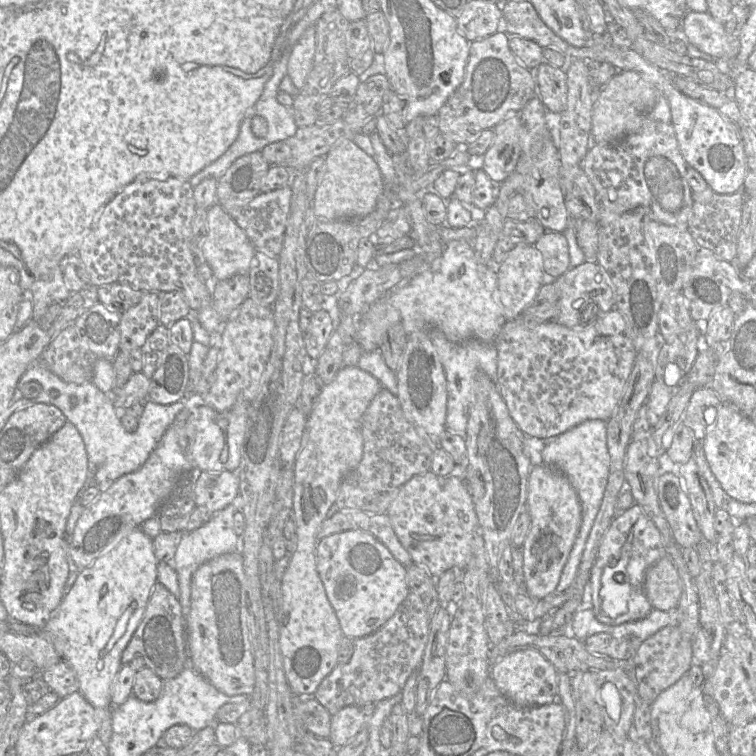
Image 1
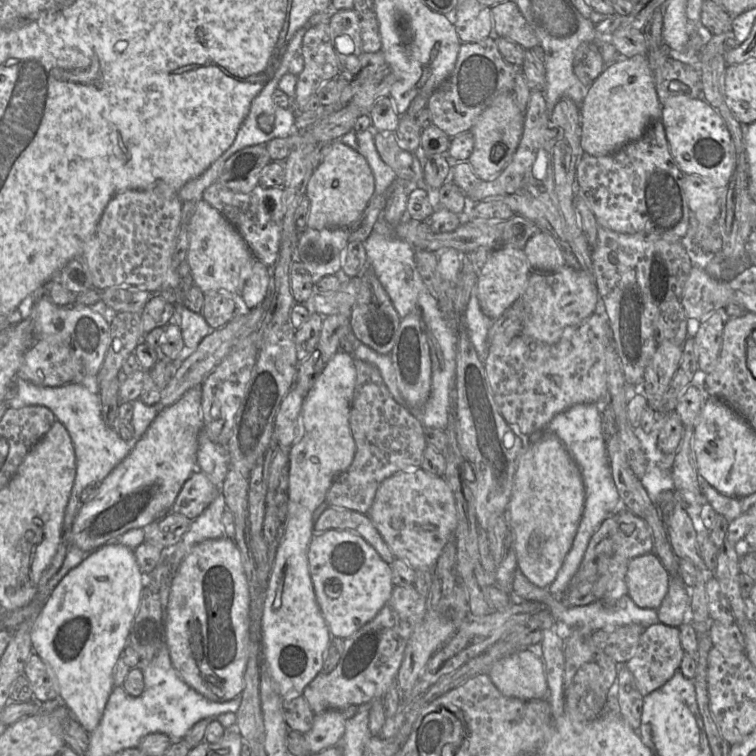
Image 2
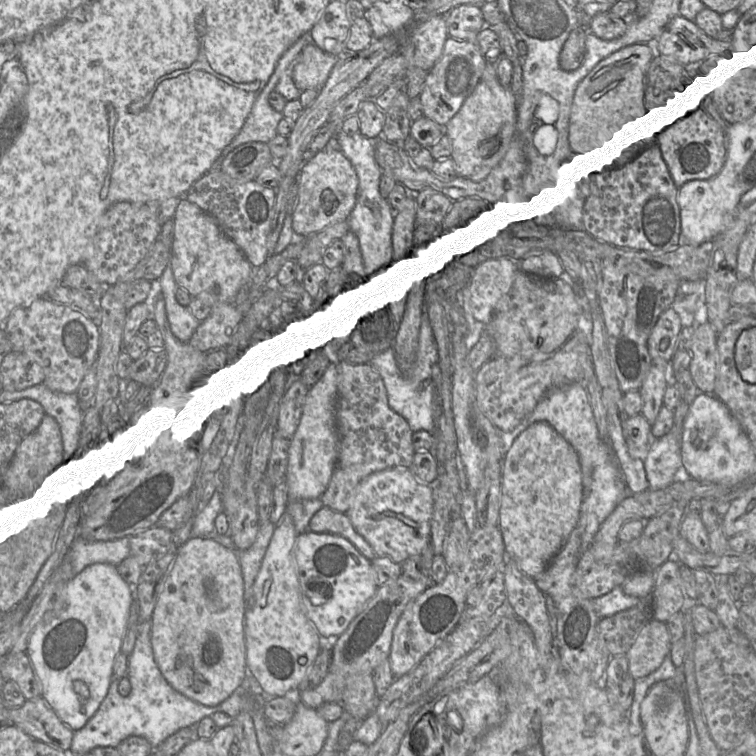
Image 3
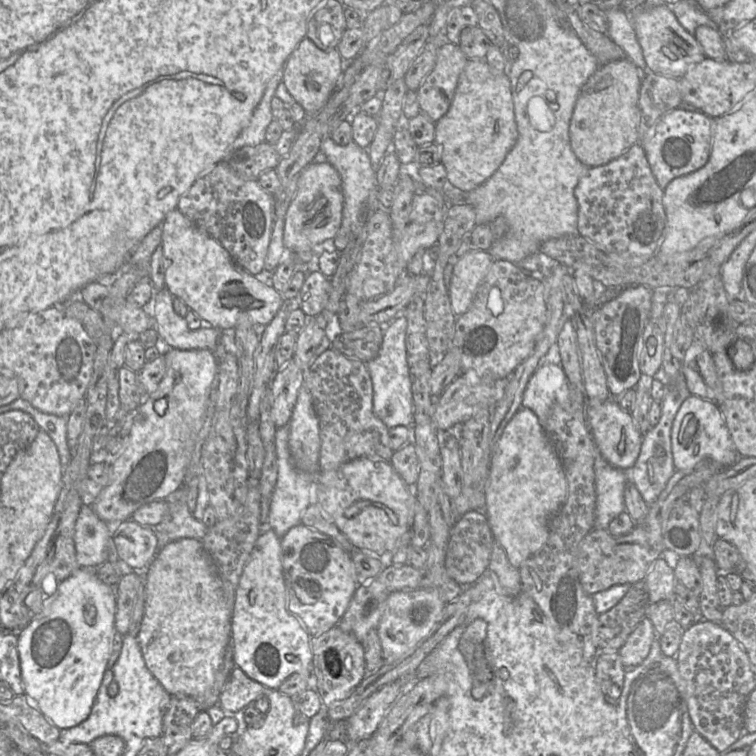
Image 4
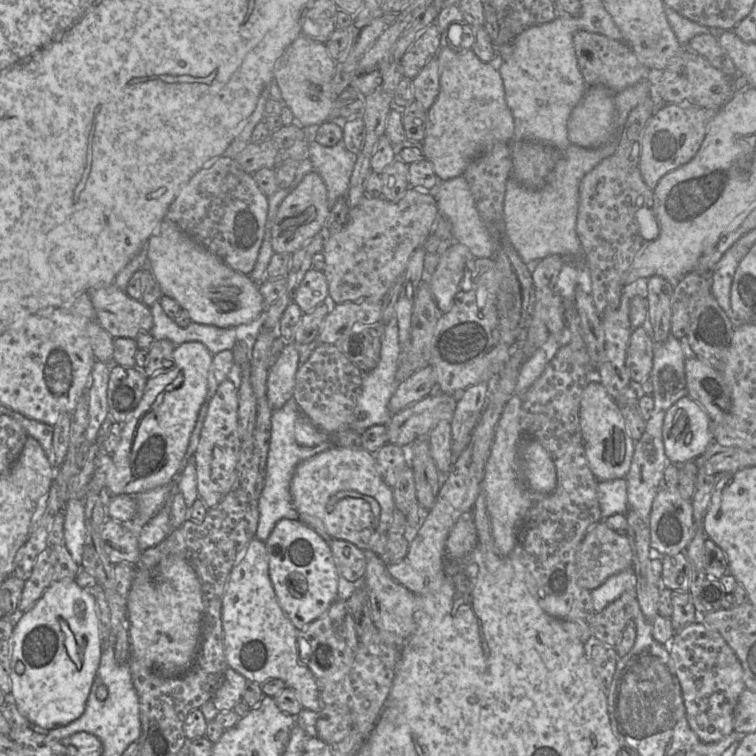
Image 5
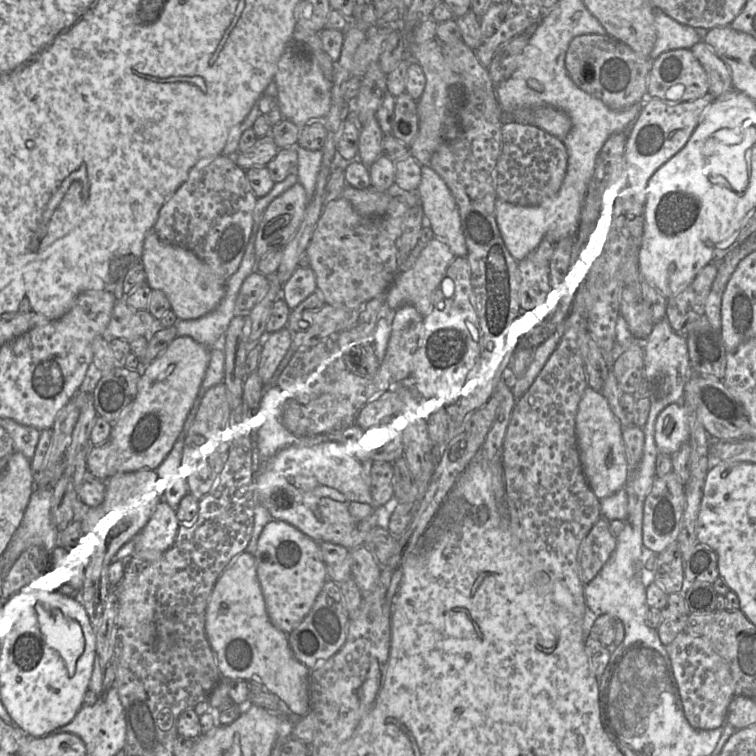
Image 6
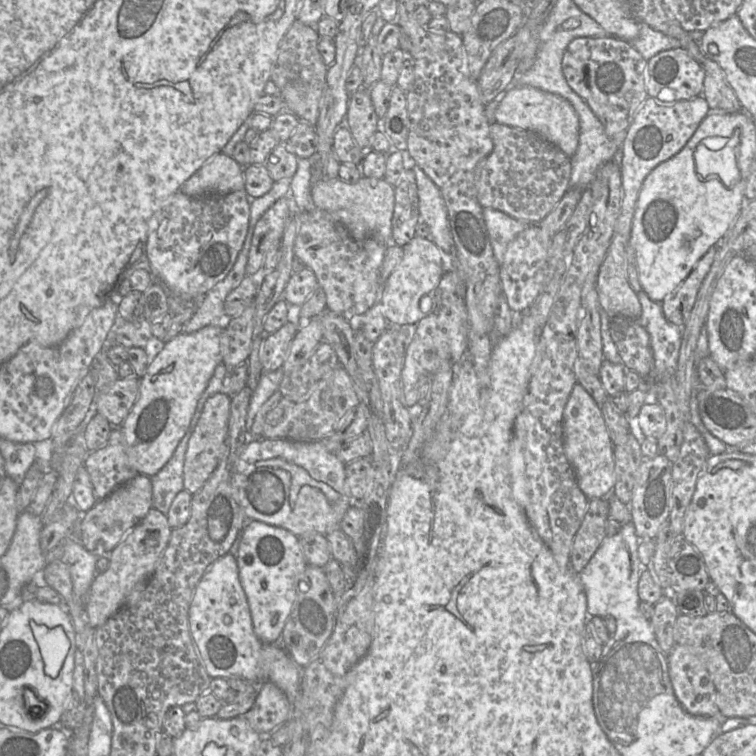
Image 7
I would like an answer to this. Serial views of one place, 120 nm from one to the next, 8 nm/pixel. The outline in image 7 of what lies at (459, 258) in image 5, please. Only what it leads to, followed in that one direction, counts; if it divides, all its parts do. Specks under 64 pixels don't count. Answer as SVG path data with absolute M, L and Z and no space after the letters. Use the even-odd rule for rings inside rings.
M415 236L402 249L403 258L383 283L379 303L389 324L416 326L421 319L435 311L435 289L445 273L445 260L433 241L421 237Z

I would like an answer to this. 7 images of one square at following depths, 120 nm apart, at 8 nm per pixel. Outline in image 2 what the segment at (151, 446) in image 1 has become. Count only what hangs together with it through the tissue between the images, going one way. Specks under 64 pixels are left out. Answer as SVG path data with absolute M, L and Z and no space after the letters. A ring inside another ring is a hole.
M17 377L11 381L11 387L7 394L7 406L9 408L23 408L31 405L45 406L53 412L56 420L65 426L71 437L76 457L76 475L65 509L63 523L65 539L69 542L74 519L82 505L80 497L83 489L93 482L104 480L133 450L160 412L156 406L146 405L139 399L130 403L133 405L131 422L134 427L134 435L130 440L125 441L104 421L99 392L92 390L88 384L70 383L60 387L43 387L36 386Z

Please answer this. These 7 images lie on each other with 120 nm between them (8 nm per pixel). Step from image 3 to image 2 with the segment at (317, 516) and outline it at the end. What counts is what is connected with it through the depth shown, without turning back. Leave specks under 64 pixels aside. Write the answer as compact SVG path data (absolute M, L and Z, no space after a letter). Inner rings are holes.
M330 506L321 513L313 528L315 533L333 529L353 532L365 539L388 564L396 558L368 514Z

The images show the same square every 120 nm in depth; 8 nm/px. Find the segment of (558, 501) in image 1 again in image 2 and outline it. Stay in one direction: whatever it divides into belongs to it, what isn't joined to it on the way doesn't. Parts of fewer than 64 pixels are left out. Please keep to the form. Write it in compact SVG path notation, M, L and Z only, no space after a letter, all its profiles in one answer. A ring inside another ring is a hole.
M545 429L543 435L519 458L506 519L514 534L517 569L535 586L547 588L556 579L574 541L584 511L585 490L580 469L563 443Z

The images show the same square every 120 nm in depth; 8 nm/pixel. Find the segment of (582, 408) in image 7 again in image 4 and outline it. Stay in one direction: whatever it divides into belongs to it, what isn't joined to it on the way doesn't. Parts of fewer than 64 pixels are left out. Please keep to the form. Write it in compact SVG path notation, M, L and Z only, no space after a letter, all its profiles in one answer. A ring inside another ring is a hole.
M612 396L606 401L587 399L585 418L594 442L603 458L623 471L632 468L640 454L643 435L638 431L632 416L623 411Z

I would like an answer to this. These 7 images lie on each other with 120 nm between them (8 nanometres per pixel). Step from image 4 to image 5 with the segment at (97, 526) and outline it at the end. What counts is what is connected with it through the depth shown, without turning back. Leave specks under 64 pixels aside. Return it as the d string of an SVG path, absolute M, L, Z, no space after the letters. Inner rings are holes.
M69 499L65 507L64 538L72 559L79 565L82 563L86 534L83 500Z

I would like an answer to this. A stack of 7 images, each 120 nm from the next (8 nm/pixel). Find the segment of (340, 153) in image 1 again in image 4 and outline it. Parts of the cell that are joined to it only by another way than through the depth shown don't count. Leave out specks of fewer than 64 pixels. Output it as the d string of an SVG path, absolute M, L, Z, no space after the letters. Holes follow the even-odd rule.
M327 161L307 165L298 176L296 194L285 214L285 247L300 251L331 246L330 242L341 227L343 203L342 180L338 171Z

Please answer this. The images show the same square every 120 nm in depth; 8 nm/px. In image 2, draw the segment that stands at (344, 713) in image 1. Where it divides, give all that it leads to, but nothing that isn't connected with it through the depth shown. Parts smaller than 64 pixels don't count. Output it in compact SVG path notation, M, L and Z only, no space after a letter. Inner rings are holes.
M340 710L315 713L312 728L304 733L310 754L333 747L345 732L346 720Z

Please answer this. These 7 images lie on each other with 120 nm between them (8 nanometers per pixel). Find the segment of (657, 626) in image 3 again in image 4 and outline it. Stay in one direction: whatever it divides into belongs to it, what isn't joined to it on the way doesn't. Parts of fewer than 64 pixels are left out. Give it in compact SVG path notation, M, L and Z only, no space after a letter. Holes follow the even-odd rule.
M647 617L638 623L618 652L625 671L633 670L646 659L652 642L658 636Z

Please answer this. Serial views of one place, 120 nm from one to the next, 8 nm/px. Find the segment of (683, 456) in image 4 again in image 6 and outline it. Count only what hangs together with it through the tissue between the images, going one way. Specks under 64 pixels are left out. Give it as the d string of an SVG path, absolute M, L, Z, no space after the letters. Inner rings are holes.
M669 404L659 413L655 422L655 442L659 451L671 455L689 442L689 438L689 425L683 404Z

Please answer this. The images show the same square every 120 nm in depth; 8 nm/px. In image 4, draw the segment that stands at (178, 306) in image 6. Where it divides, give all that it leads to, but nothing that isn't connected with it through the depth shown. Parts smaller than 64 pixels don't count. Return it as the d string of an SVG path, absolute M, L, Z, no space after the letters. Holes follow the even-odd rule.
M179 209L168 212L161 223L165 257L165 287L212 327L233 329L238 321L267 325L285 303L269 283L271 272L254 276L238 265L211 235L195 225Z

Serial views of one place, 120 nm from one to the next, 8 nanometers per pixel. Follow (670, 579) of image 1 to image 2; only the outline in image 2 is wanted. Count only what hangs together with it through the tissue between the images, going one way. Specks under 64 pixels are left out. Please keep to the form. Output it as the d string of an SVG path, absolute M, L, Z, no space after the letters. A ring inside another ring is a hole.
M653 552L636 557L628 564L625 576L627 595L641 608L657 610L668 592L671 574Z

